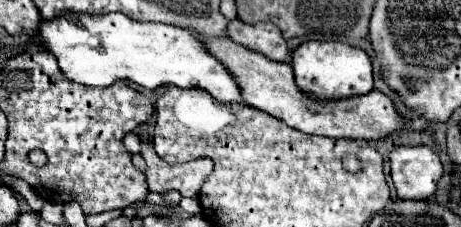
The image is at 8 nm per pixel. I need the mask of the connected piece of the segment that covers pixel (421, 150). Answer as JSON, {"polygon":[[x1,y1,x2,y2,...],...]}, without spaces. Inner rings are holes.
{"polygon":[[401,146,391,152,391,176,399,200,429,200,443,174,439,156,427,146]]}

